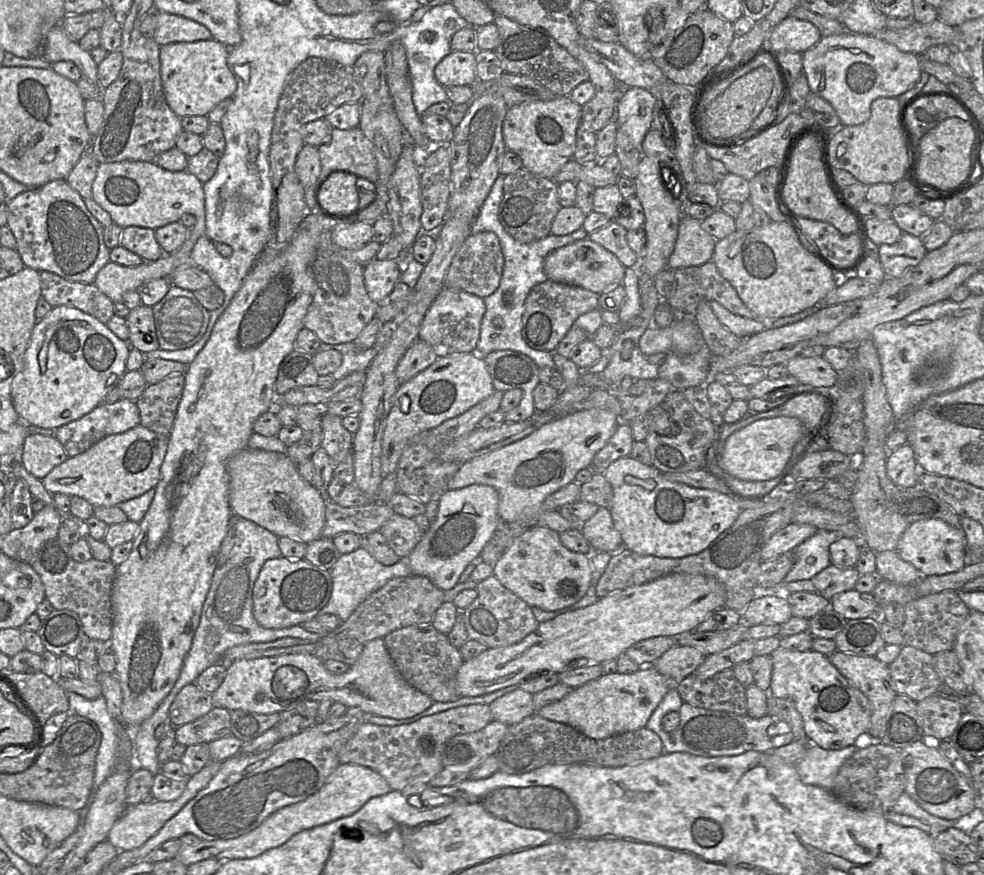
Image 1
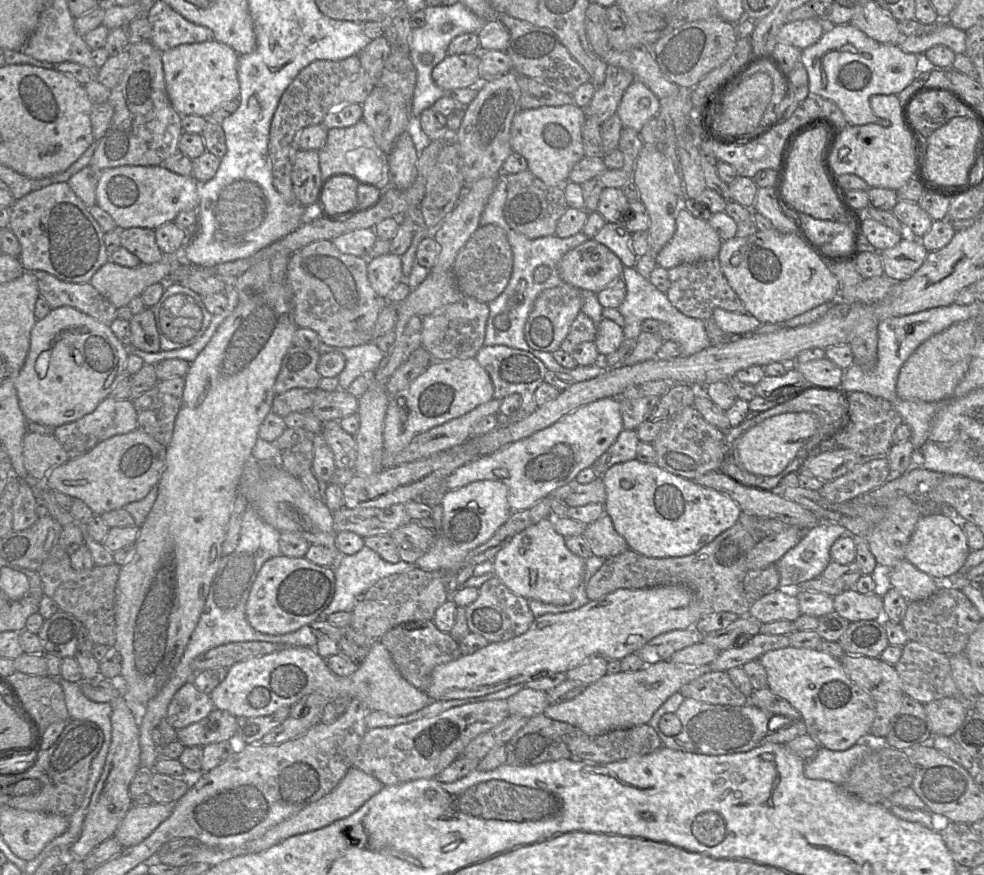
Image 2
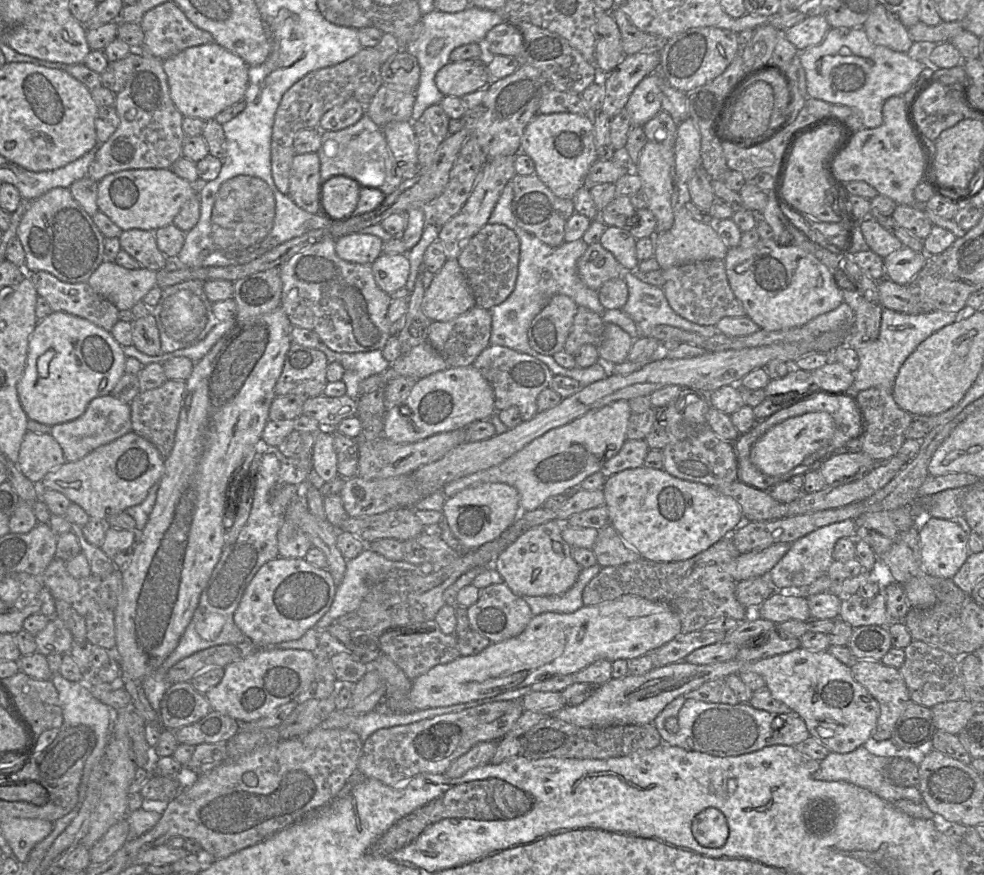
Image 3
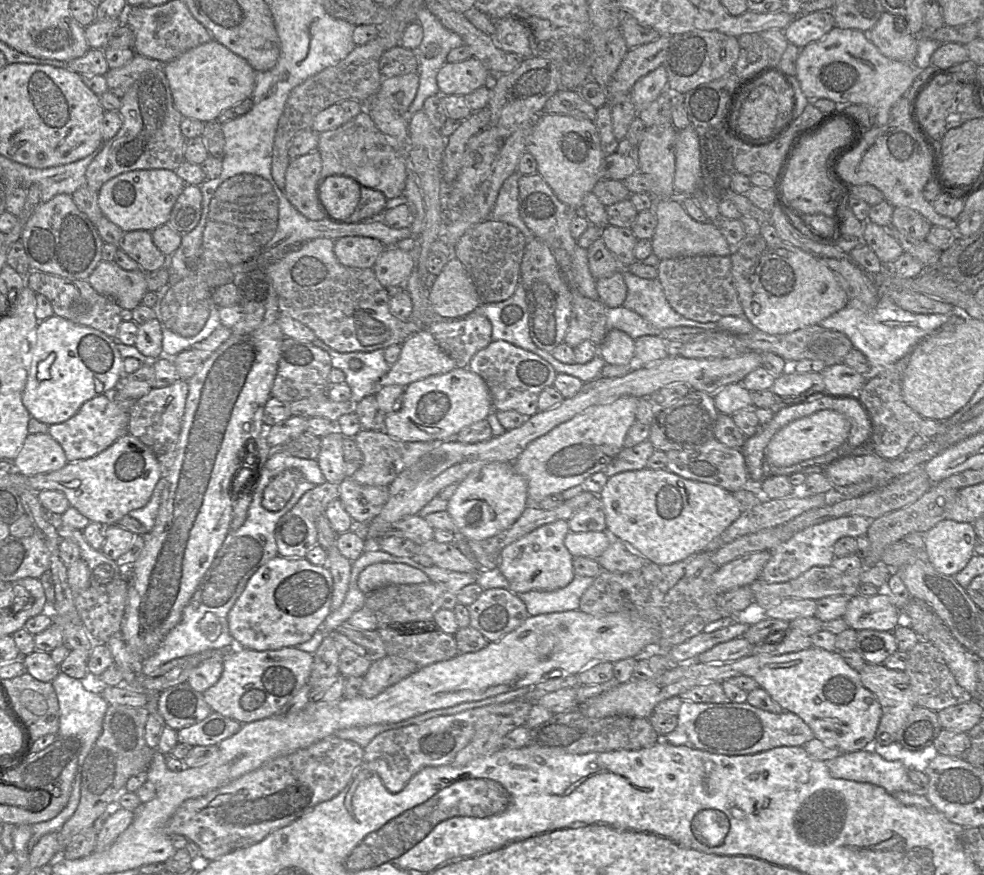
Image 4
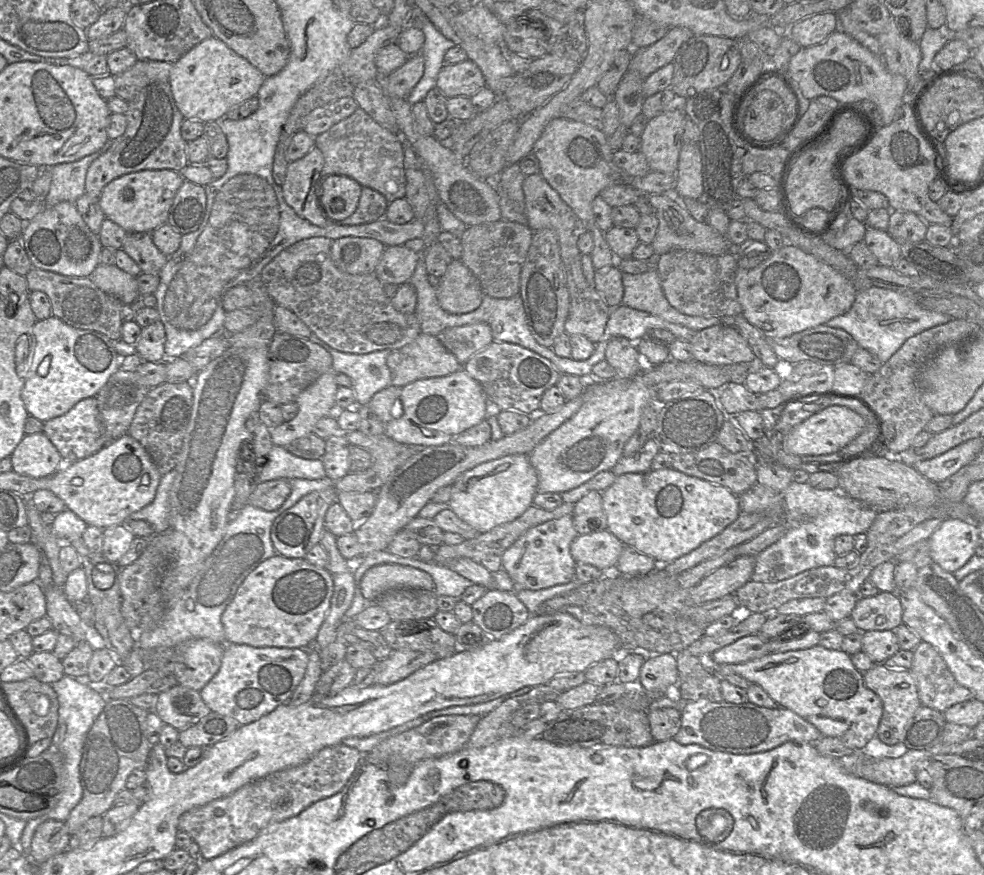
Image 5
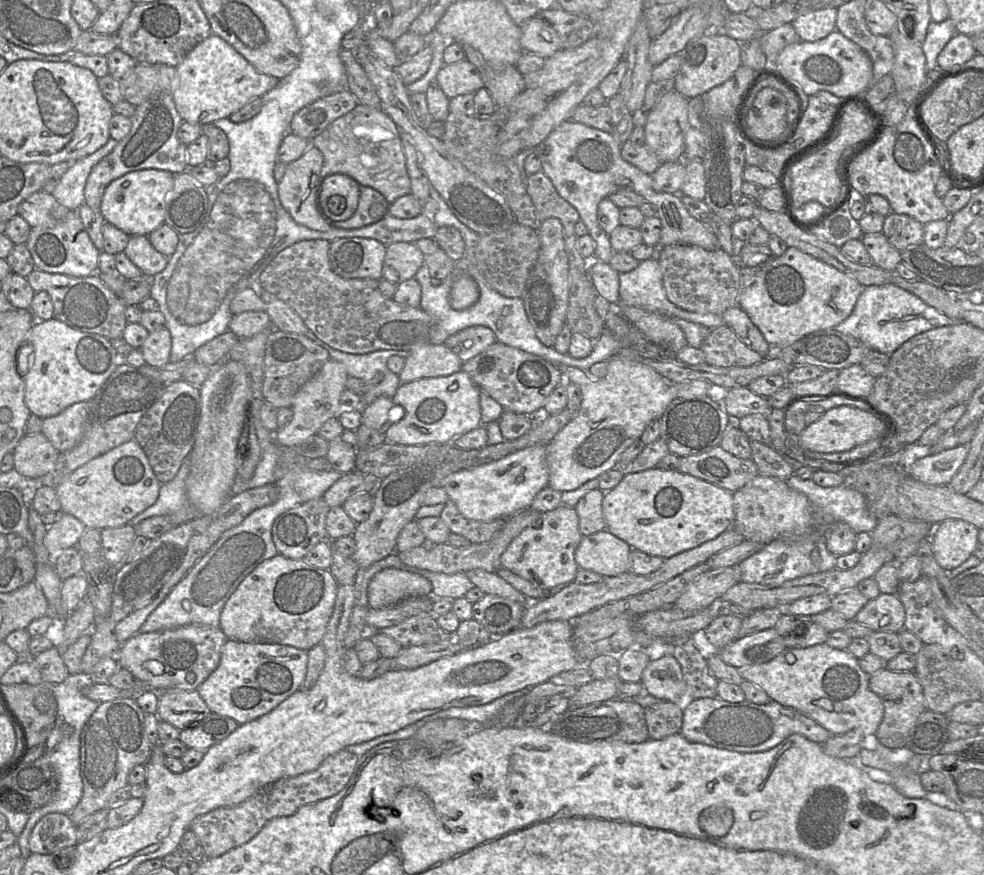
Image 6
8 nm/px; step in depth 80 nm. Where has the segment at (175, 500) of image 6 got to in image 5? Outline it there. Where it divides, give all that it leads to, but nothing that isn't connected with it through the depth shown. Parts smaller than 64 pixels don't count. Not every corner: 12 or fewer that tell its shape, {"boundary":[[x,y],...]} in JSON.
{"boundary":[[161,475],[154,500],[129,515],[160,534],[169,527],[169,493],[176,475]]}

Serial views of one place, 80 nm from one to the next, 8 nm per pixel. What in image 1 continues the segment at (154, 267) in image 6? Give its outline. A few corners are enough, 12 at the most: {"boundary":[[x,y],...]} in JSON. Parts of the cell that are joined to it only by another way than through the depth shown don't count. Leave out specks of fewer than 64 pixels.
{"boundary":[[124,228],[120,246],[144,262],[166,255],[150,228]]}

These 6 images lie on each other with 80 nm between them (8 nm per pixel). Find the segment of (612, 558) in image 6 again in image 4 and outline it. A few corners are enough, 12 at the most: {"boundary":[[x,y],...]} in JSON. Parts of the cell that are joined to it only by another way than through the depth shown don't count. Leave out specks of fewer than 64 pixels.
{"boundary":[[569,531],[573,557],[598,559],[610,544],[605,532]]}

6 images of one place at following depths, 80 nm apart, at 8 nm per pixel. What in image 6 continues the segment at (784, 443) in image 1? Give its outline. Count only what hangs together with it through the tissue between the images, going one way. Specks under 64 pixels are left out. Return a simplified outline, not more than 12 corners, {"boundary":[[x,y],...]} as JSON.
{"boundary":[[831,408],[800,435],[812,452],[844,452],[877,439],[866,409]]}

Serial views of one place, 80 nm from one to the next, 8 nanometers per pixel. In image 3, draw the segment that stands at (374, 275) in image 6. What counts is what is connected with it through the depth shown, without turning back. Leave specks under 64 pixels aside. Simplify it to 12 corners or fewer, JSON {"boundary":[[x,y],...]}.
{"boundary":[[351,233],[335,240],[343,260],[372,264],[383,241]]}

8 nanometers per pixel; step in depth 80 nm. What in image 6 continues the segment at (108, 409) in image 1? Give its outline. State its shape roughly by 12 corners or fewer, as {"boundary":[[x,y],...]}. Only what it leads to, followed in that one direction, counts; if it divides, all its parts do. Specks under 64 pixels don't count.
{"boundary":[[88,402],[43,419],[42,433],[59,453],[81,440]]}

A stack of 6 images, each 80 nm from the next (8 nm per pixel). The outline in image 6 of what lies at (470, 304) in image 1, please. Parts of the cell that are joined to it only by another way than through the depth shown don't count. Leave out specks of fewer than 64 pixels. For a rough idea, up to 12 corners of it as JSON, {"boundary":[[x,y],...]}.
{"boundary":[[471,326],[444,344],[466,362],[496,342],[493,331]]}

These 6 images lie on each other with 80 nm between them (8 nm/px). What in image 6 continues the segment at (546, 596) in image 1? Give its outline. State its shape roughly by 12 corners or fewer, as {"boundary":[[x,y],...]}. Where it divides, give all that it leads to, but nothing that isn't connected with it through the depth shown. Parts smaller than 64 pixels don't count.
{"boundary":[[574,508],[541,513],[501,566],[543,589],[574,582]]}

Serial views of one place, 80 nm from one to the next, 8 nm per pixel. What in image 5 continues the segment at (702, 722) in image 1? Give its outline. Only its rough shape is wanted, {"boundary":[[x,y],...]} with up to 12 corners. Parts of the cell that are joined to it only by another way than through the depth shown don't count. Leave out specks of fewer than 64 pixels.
{"boundary":[[747,701],[683,702],[680,744],[752,754],[821,732],[795,712]]}

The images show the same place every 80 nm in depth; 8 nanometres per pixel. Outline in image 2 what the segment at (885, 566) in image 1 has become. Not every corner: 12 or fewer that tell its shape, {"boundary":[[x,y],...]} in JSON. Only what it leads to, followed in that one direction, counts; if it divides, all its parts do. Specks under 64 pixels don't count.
{"boundary":[[906,559],[890,568],[890,582],[908,603],[926,599],[940,581]]}

